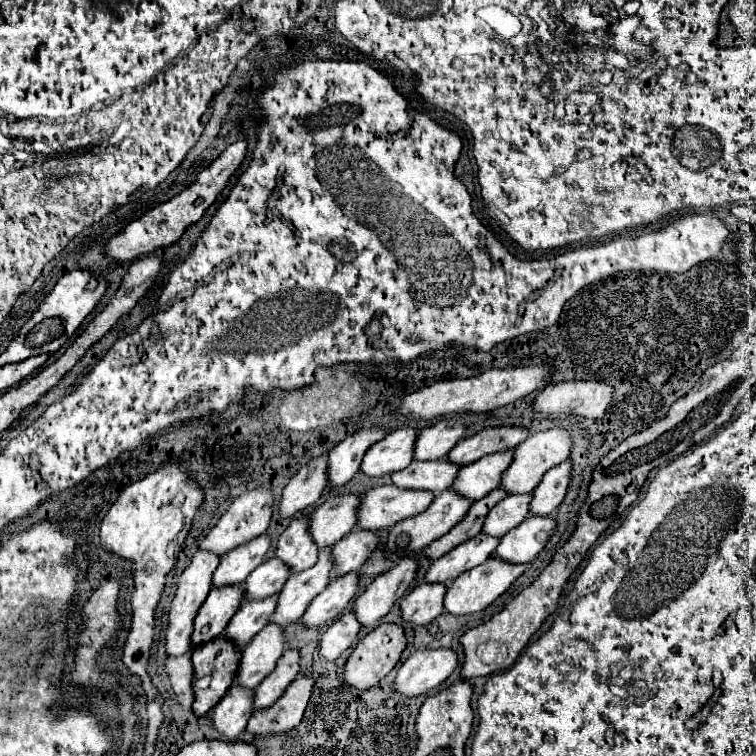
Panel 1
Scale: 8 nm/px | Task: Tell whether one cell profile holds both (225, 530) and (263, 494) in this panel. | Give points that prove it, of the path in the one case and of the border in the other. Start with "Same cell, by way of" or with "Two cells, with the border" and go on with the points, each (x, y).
Same cell, by way of (241, 510)

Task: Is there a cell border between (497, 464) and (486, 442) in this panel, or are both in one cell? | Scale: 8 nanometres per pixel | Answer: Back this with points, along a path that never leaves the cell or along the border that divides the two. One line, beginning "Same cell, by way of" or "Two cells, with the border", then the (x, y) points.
Two cells, with the border (461, 466), (470, 465), (470, 463), (474, 463), (474, 461), (477, 461), (478, 459), (485, 457), (486, 455), (498, 454), (499, 452), (515, 448)

